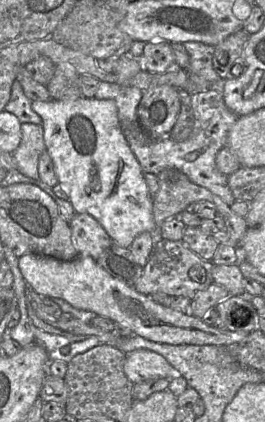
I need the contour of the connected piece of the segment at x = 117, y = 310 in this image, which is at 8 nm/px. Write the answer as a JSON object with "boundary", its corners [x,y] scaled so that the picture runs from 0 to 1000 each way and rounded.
{"boundary":[[[98,602],[68,611],[68,633],[106,675],[155,701],[226,706],[291,732],[358,739],[491,780],[513,794],[581,810],[645,818],[875,818],[921,813],[940,791],[800,775],[713,739],[687,742],[615,725],[585,716],[574,701],[532,697],[506,680],[419,654],[370,626],[366,616],[340,607],[294,607],[268,618],[234,618],[166,604]]]}

